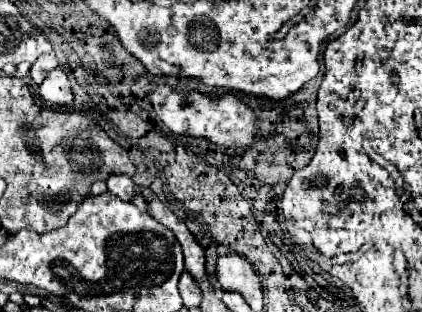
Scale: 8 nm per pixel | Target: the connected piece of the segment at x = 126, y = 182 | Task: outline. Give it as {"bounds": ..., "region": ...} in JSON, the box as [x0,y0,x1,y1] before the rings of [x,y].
{"bounds":[106,175,134,201],"region":[[[112,175],[112,177],[108,177],[106,185],[122,201],[132,201],[132,197],[134,197],[134,183],[132,183],[130,177],[126,177],[126,175]]]}

